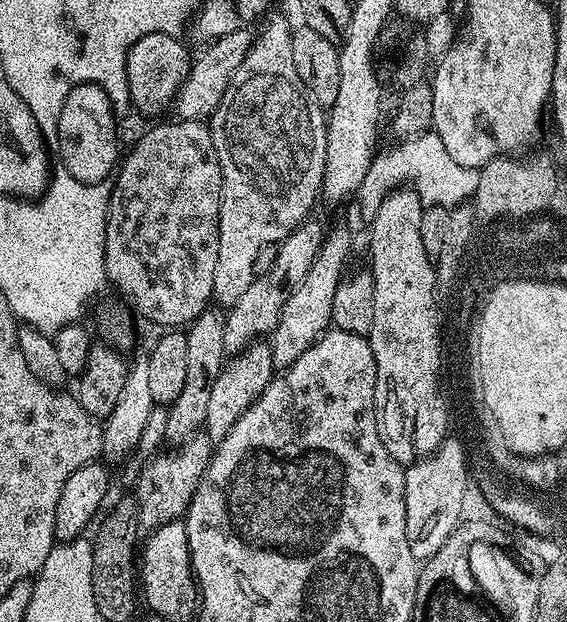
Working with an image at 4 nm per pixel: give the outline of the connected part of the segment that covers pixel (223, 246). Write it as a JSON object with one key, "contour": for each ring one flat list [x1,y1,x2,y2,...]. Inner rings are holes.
{"contour":[[273,16,261,28,261,33,256,33,253,45,249,47,249,52,243,58,243,62,239,66,239,70,235,70,235,74,231,78,231,82,227,86,227,90,223,94,223,98,219,102,219,106,213,111,211,117,211,131,213,133,213,145,215,146,215,154,219,158,219,166,221,167,221,213,219,214,219,262,215,262,215,282,213,283,213,300,221,303,222,306,233,304,239,298,239,294,243,294,243,290,247,290,247,286,251,286,251,282,255,279,255,271,253,267,257,264,257,259,261,256,261,251,270,244,276,246,297,229,304,220,310,219,313,203,318,203,321,195,321,183,323,182,323,174,325,173,325,159,327,158,327,134,325,126,327,116,323,109,316,104,311,98,311,94,307,90,307,86,303,86,303,82,299,78,299,74,293,65,291,58,291,42,293,34,291,24,288,24,281,16]]}

